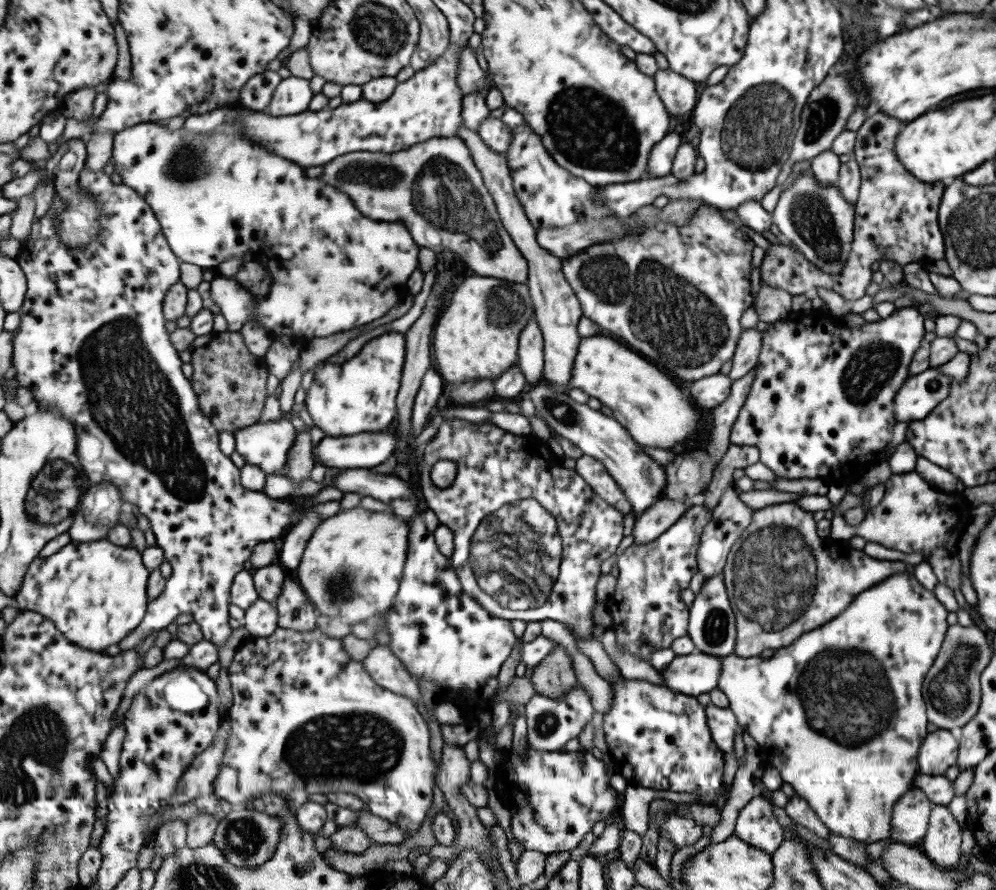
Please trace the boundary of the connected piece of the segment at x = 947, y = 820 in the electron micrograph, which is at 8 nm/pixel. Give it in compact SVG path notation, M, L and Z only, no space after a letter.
M932 806L927 831L922 837L922 852L939 867L954 866L959 858L962 830L948 808Z

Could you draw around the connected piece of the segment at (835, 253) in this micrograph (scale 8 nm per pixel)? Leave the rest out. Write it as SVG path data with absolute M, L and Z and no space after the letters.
M809 170L805 171L803 175L799 175L793 181L791 186L778 194L776 205L770 213L770 217L772 224L775 224L777 230L782 234L781 238L795 244L804 259L813 264L815 268L829 275L839 275L843 270L851 250L854 207L853 204L844 201L836 186L832 184L821 186L812 177Z

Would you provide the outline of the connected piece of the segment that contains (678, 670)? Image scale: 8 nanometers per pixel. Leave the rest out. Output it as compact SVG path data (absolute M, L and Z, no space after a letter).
M694 650L684 655L675 655L667 669L659 671L663 686L676 693L699 696L716 688L722 670L722 657L703 654Z

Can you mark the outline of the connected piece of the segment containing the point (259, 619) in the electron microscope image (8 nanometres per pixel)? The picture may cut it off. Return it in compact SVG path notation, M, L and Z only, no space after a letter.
M259 598L245 611L244 627L253 639L265 638L271 636L280 627L279 621L276 605Z

